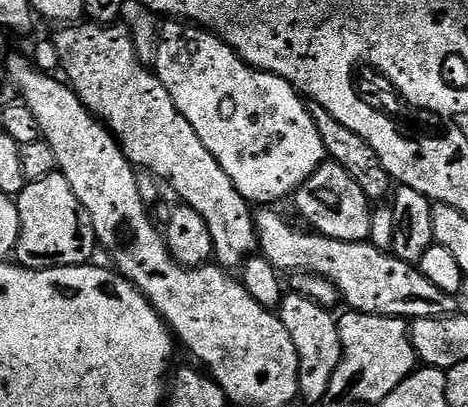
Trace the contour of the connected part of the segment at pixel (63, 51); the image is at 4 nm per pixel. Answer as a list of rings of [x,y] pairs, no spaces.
[[[83,20],[78,24],[67,24],[56,30],[59,31],[53,34],[53,41],[57,48],[57,56],[60,57],[61,74],[67,85],[87,105],[88,110],[114,134],[115,141],[119,143],[120,148],[123,149],[123,155],[127,157],[127,161],[132,166],[140,171],[150,172],[160,183],[165,184],[165,182],[168,182],[175,189],[176,196],[180,198],[178,201],[184,206],[193,208],[193,212],[197,212],[197,216],[201,216],[201,220],[205,220],[205,228],[209,228],[209,236],[211,237],[214,261],[228,272],[238,271],[259,250],[259,237],[255,231],[252,203],[246,202],[241,196],[241,192],[237,192],[233,180],[229,180],[229,176],[225,176],[225,168],[221,168],[221,164],[217,164],[217,160],[213,160],[213,152],[209,152],[209,148],[205,148],[205,144],[201,144],[201,136],[197,136],[197,132],[193,132],[193,124],[189,124],[189,120],[185,120],[185,116],[181,116],[177,104],[173,104],[173,96],[169,96],[169,88],[165,88],[165,84],[161,84],[161,80],[155,75],[154,69],[148,63],[139,59],[139,53],[135,47],[135,41],[130,29],[123,24],[102,26],[90,20]]]

